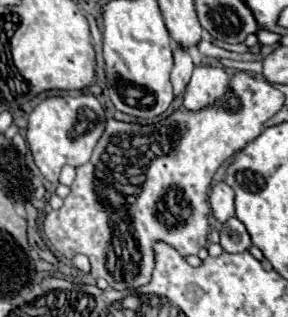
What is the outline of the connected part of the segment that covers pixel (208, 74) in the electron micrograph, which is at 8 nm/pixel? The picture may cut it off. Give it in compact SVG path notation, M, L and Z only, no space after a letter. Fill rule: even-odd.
M198 66L194 68L192 80L186 86L184 102L186 110L202 110L208 106L214 106L222 98L226 98L230 92L230 76L224 72L224 68L216 66Z

